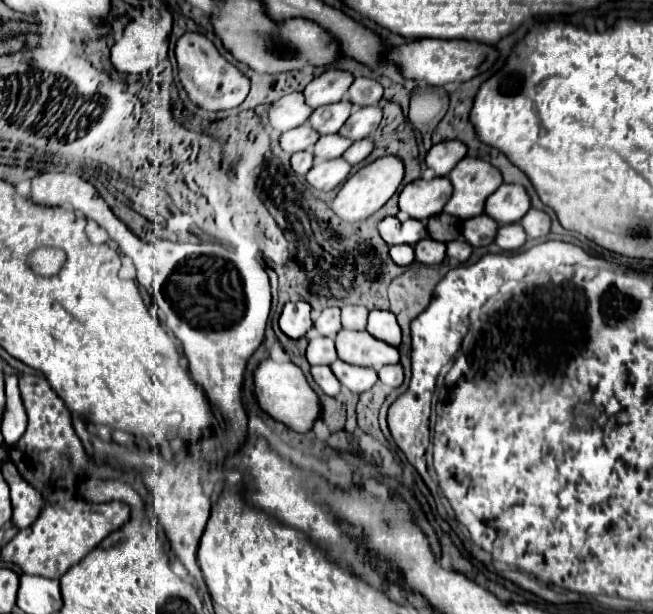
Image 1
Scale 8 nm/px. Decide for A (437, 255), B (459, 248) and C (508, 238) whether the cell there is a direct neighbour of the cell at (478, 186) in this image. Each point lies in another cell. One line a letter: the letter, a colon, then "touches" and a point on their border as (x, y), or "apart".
A: apart
B: apart
C: apart

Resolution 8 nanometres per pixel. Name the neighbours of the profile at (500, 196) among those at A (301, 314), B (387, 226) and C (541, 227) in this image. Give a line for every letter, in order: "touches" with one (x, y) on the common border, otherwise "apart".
A: apart
B: apart
C: touches (524, 215)

